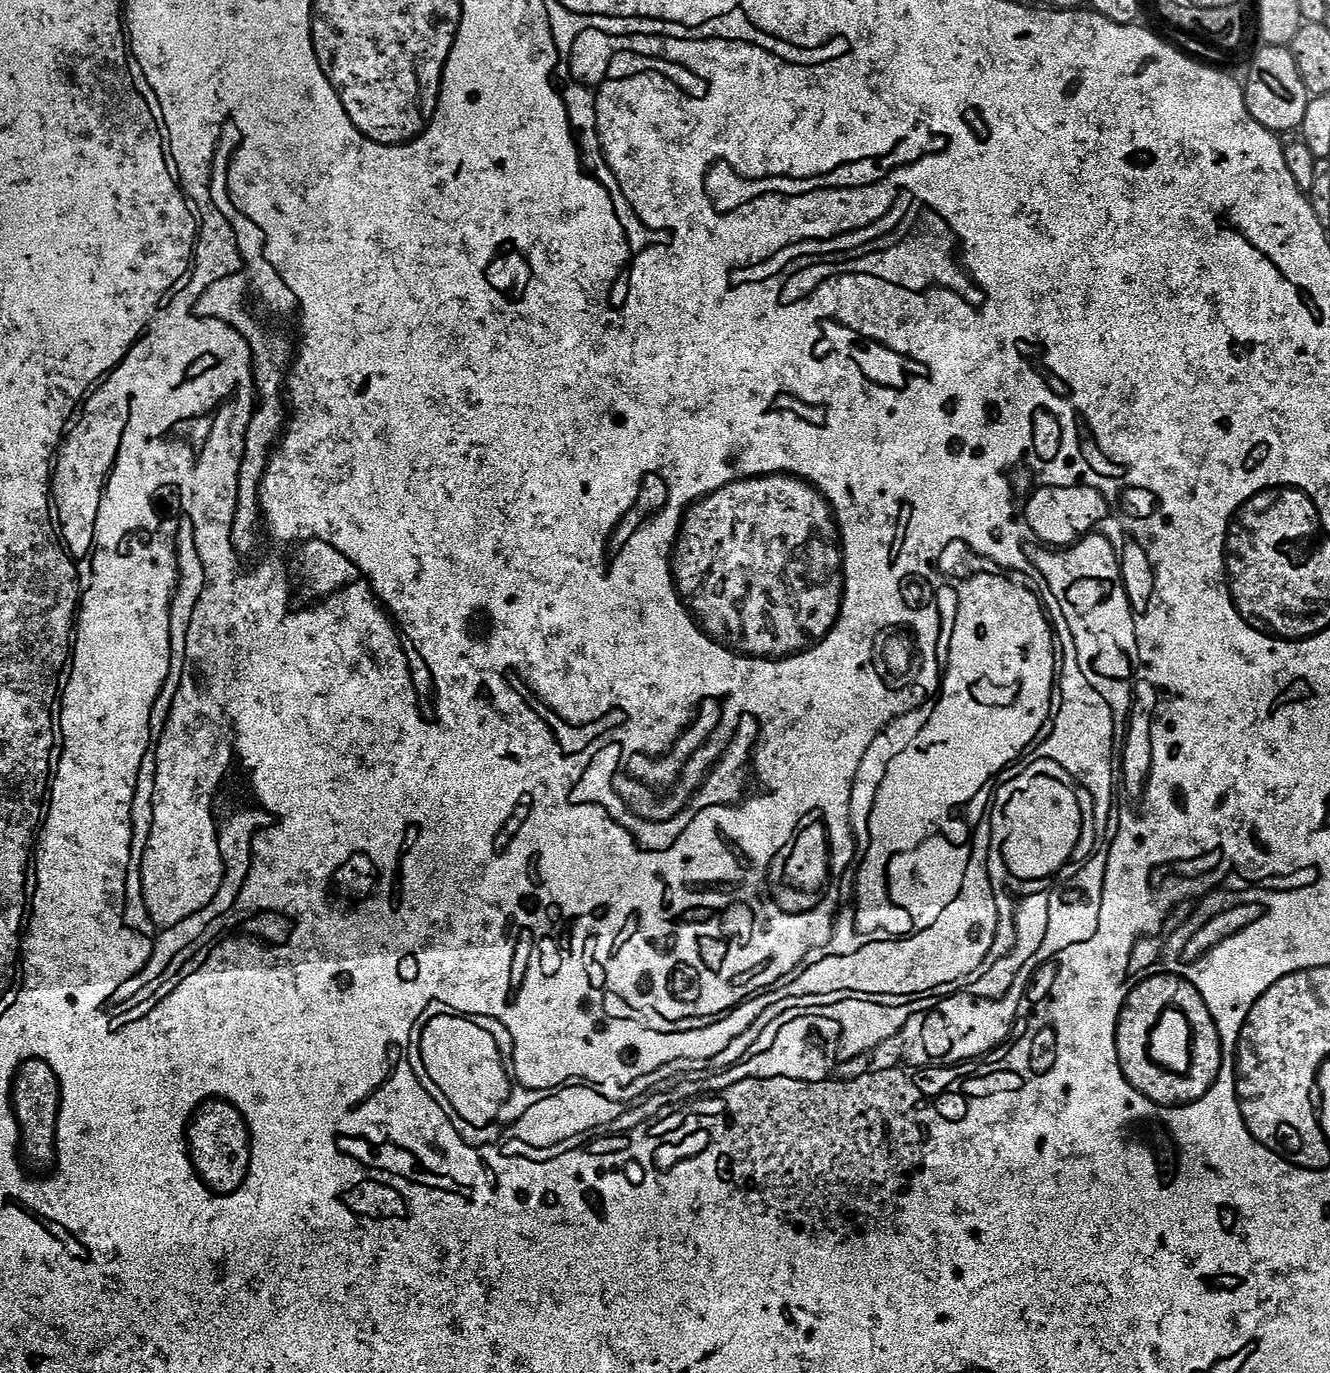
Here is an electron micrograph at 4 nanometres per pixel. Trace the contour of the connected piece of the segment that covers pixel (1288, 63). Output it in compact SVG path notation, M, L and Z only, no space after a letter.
M1264 46L1261 49L1248 68L1248 81L1245 79L1242 84L1248 113L1271 132L1295 133L1303 122L1310 99L1302 74L1298 74L1298 66L1287 47Z

